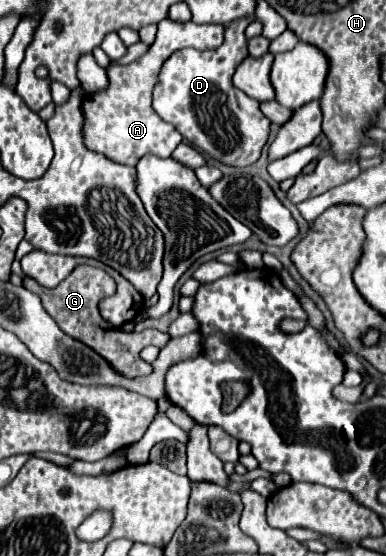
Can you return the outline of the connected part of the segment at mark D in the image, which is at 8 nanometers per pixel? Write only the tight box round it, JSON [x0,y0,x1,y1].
[152,16,270,166]

